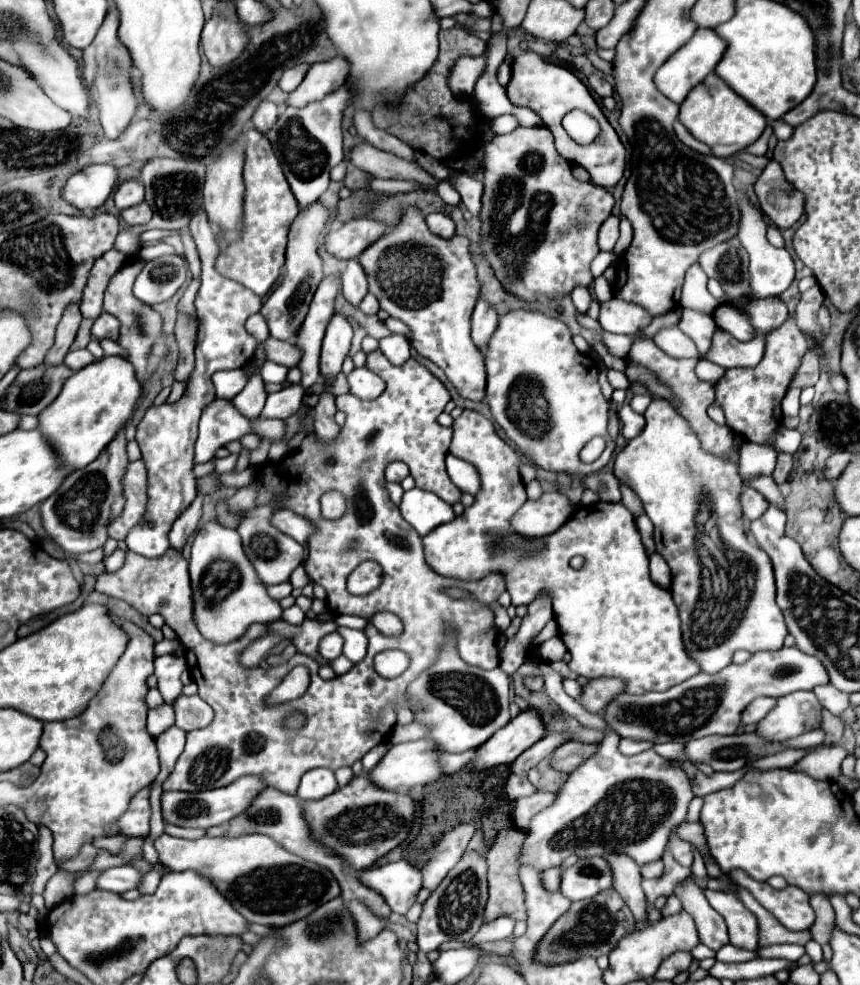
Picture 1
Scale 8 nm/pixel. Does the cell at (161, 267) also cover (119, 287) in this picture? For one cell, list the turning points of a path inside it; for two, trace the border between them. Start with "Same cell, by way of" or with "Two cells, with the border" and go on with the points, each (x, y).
Two cells, with the border (146, 262), (143, 270), (138, 274), (134, 282), (133, 293), (139, 301), (153, 307)

